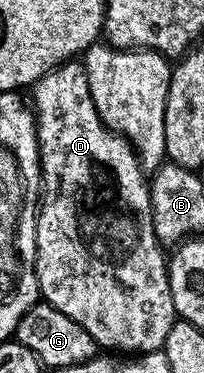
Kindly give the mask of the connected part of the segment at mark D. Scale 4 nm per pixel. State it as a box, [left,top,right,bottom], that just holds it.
[31,60,177,356]

